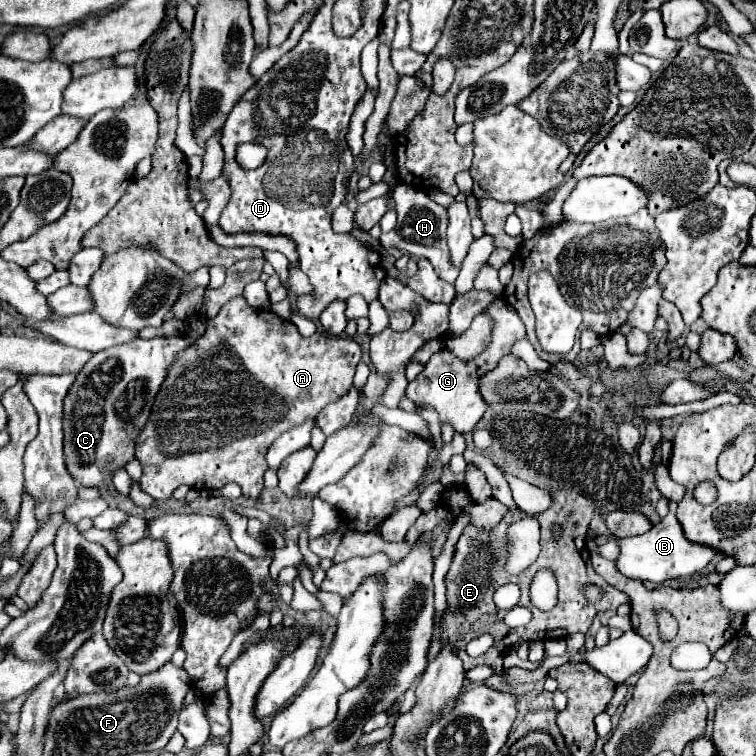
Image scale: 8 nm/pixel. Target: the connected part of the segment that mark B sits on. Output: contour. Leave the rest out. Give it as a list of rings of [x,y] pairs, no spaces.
[[[669,501],[669,513],[663,517],[657,525],[653,525],[647,533],[635,535],[635,537],[625,537],[617,539],[619,543],[619,557],[615,559],[615,567],[619,573],[631,579],[639,579],[643,583],[655,583],[661,585],[669,579],[679,579],[679,577],[691,577],[697,571],[703,571],[707,563],[715,557],[715,549],[697,545],[685,539],[683,529],[675,517],[677,504]]]

